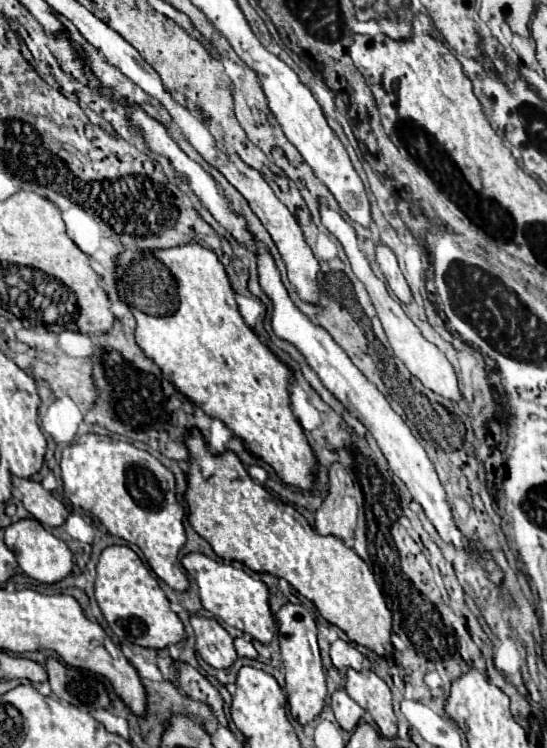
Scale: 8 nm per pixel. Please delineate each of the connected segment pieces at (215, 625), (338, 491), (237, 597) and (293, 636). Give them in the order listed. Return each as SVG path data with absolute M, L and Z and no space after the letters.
M192 615L190 623L196 633L196 651L208 665L226 669L238 659L230 633L216 619Z
M340 463L330 465L328 495L322 501L322 507L316 511L314 523L320 535L336 535L344 541L354 537L359 512L355 487L360 488L360 485L356 484L352 475L348 477Z
M188 553L182 559L182 565L188 571L188 575L196 579L200 587L200 599L204 609L208 609L212 615L216 615L224 623L252 635L256 641L264 645L268 645L274 639L276 623L270 611L270 593L260 579L252 579L242 569L234 569L232 565L218 563L202 553Z
M286 603L278 613L278 639L282 649L282 661L284 661L285 693L290 705L292 717L300 725L312 723L325 704L326 697L326 673L322 665L322 659L317 642L317 625L312 613L306 611L302 605Z

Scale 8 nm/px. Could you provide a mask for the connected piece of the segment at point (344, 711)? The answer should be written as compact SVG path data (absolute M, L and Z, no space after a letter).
M344 689L334 691L330 705L332 705L332 711L334 711L338 725L344 731L352 731L364 715L364 709L354 699L350 699L350 695Z

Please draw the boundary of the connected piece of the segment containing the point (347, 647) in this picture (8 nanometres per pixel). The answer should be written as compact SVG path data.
M338 639L338 641L332 643L332 647L330 647L330 657L332 657L334 667L336 667L340 673L344 673L346 669L356 669L356 671L360 671L360 669L364 667L364 655L362 655L356 647L352 647L350 643L346 643L346 641L342 641L342 639Z

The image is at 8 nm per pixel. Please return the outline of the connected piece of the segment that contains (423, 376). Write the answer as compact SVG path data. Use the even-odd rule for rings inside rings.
M320 207L320 213L322 213L322 223L326 225L326 229L342 243L350 263L352 263L352 271L356 273L356 277L366 285L370 297L372 297L372 303L376 307L376 313L378 313L378 319L382 321L382 327L386 331L386 337L396 353L396 357L408 367L408 371L420 379L420 383L428 389L432 389L434 393L450 399L450 401L460 401L462 399L462 393L460 393L460 387L458 387L458 377L456 377L456 371L452 369L452 365L448 363L448 359L436 349L436 345L432 345L430 341L426 341L422 337L422 333L418 331L418 327L410 321L410 317L404 313L404 309L400 307L400 301L398 299L392 299L386 291L386 285L372 273L368 261L364 259L364 255L360 253L358 249L358 241L356 241L356 233L352 229L350 223L346 223L340 213L328 209L328 207Z

